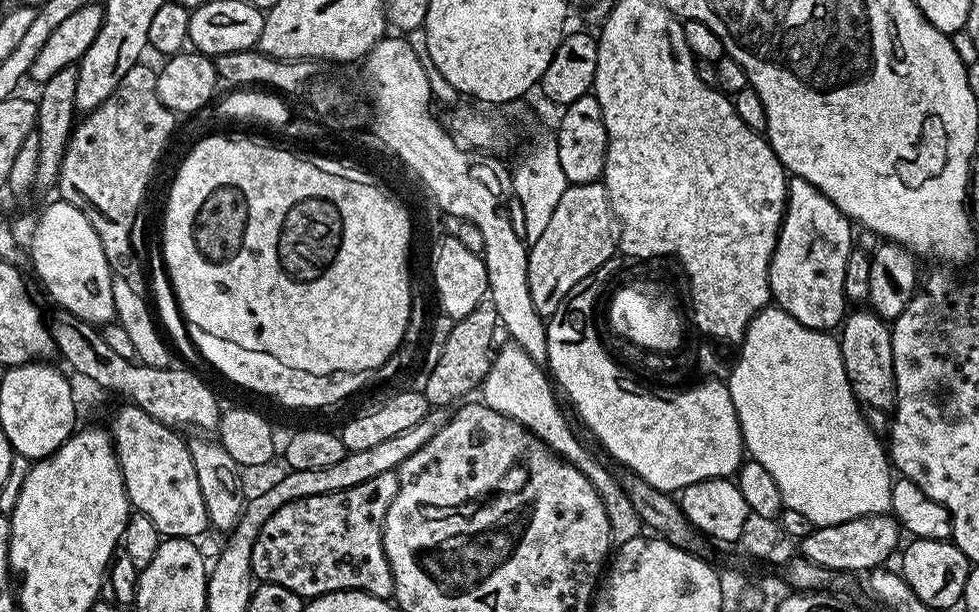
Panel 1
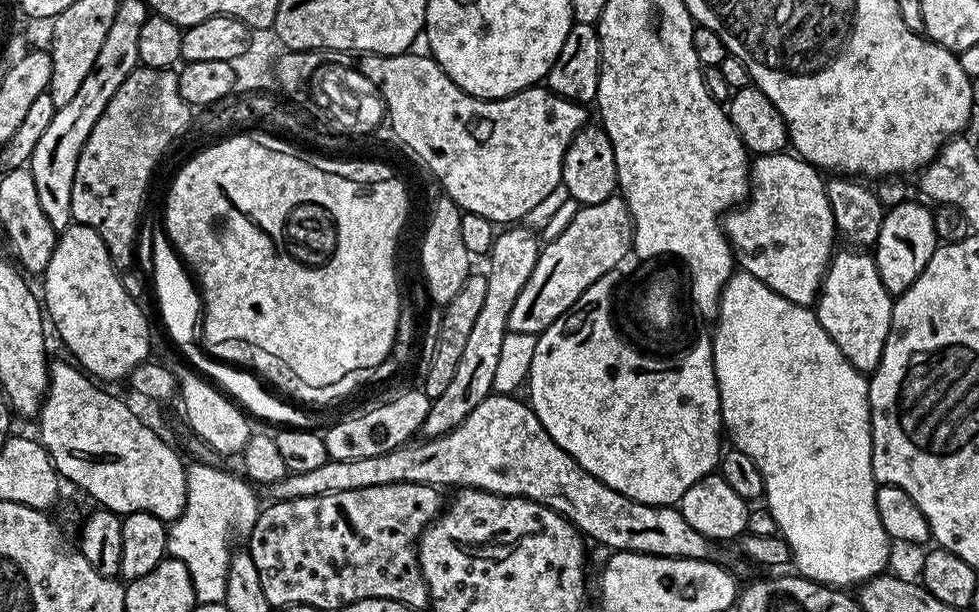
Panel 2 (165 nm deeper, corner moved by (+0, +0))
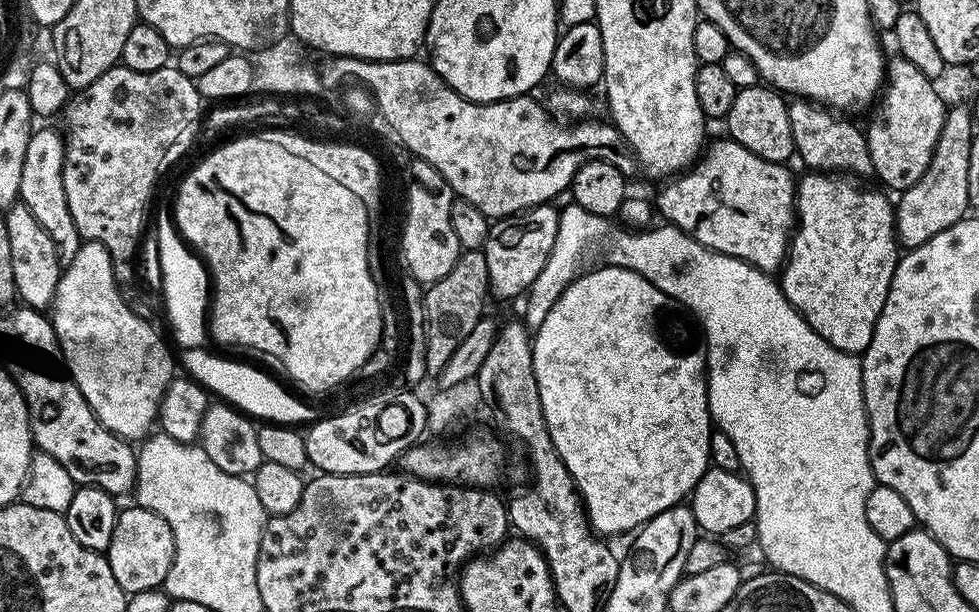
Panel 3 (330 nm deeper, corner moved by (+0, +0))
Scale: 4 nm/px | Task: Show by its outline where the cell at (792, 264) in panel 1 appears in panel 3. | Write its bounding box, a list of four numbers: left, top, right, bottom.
[655,139,798,274]

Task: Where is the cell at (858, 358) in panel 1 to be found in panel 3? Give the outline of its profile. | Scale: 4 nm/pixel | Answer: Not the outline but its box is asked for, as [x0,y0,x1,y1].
[778,171,898,354]

